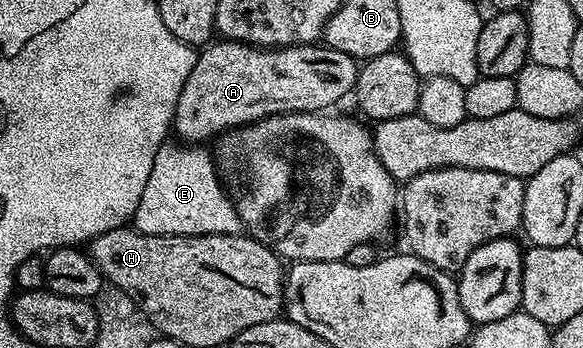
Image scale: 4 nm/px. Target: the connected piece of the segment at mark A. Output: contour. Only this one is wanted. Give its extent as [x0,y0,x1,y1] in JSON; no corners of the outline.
[172,39,358,143]

